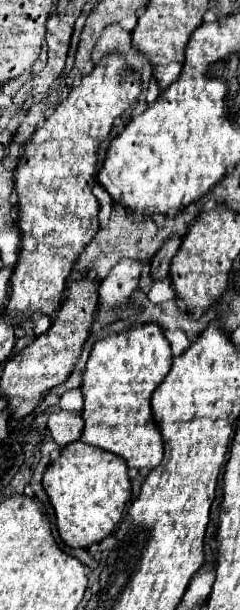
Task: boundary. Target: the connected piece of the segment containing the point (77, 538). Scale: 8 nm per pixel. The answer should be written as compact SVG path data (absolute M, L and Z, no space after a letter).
M75 441L61 449L59 459L55 459L43 475L43 487L55 507L61 539L69 547L83 549L113 533L115 525L123 517L127 501L131 499L131 483L125 461L121 461L115 453L85 445L83 441Z

